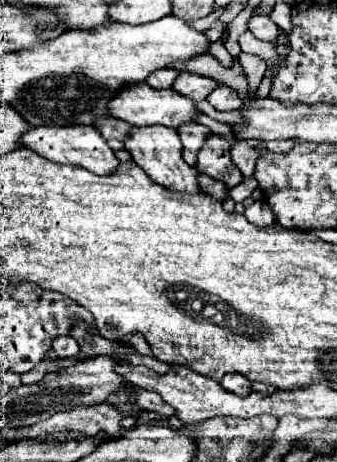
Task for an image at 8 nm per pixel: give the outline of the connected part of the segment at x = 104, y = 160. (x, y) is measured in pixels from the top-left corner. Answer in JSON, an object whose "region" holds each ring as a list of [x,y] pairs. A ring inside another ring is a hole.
{"region":[[[73,125],[73,127],[31,127],[25,135],[23,135],[23,145],[33,149],[35,153],[55,161],[55,163],[65,163],[65,165],[77,165],[83,167],[91,173],[97,175],[111,175],[117,171],[119,167],[119,159],[113,153],[113,149],[107,145],[107,141],[103,139],[103,135],[93,129],[93,127],[81,127],[81,125]]]}

